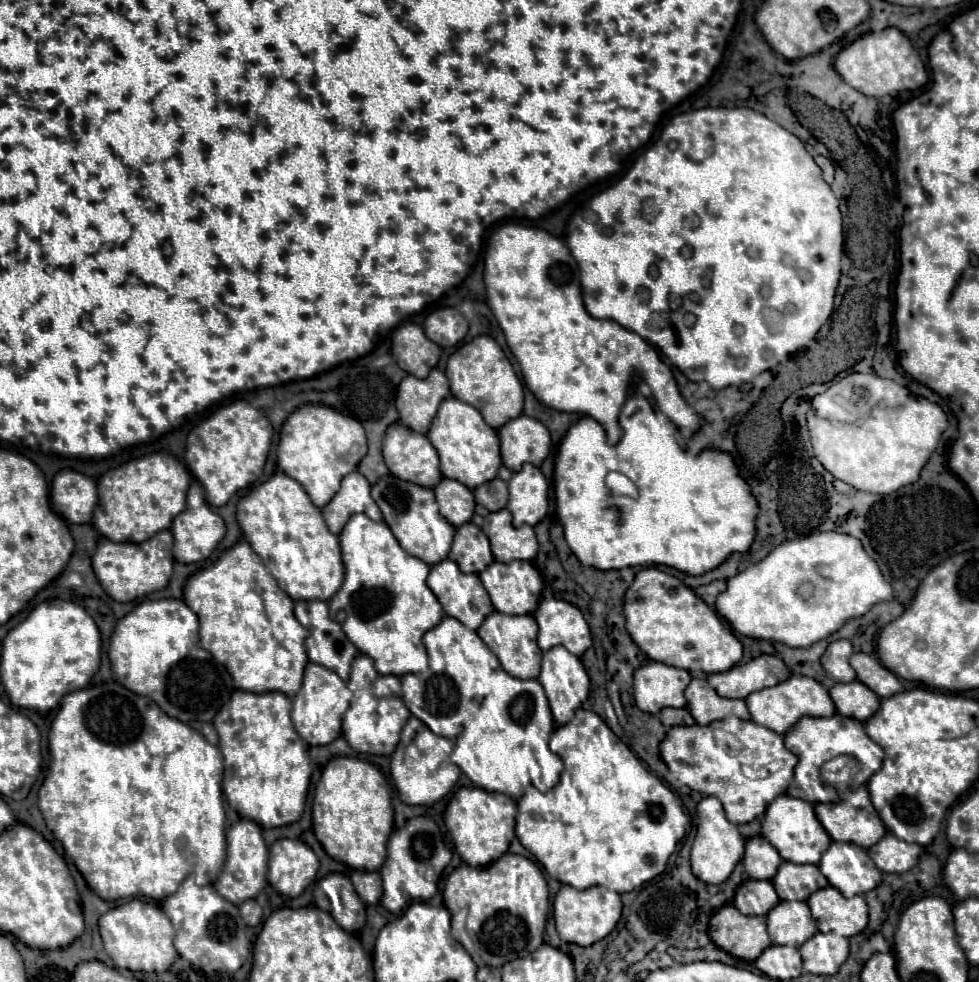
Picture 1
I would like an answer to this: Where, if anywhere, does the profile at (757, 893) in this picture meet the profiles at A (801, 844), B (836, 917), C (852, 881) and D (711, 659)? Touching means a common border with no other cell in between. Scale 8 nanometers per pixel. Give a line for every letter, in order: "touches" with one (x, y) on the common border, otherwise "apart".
A: apart
B: apart
C: apart
D: apart

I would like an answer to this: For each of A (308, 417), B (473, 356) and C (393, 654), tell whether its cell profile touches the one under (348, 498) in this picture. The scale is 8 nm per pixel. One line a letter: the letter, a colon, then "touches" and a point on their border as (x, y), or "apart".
A: touches (338, 489)
B: apart
C: touches (362, 514)

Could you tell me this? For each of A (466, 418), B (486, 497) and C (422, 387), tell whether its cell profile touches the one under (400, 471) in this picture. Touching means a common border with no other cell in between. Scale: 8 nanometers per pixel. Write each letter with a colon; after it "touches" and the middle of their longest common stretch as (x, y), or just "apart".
A: touches (437, 454)
B: apart
C: touches (411, 428)

